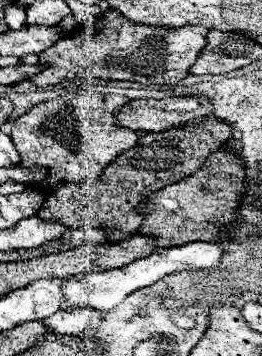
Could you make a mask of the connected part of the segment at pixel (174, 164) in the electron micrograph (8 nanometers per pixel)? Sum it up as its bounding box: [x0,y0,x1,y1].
[38,118,230,234]

